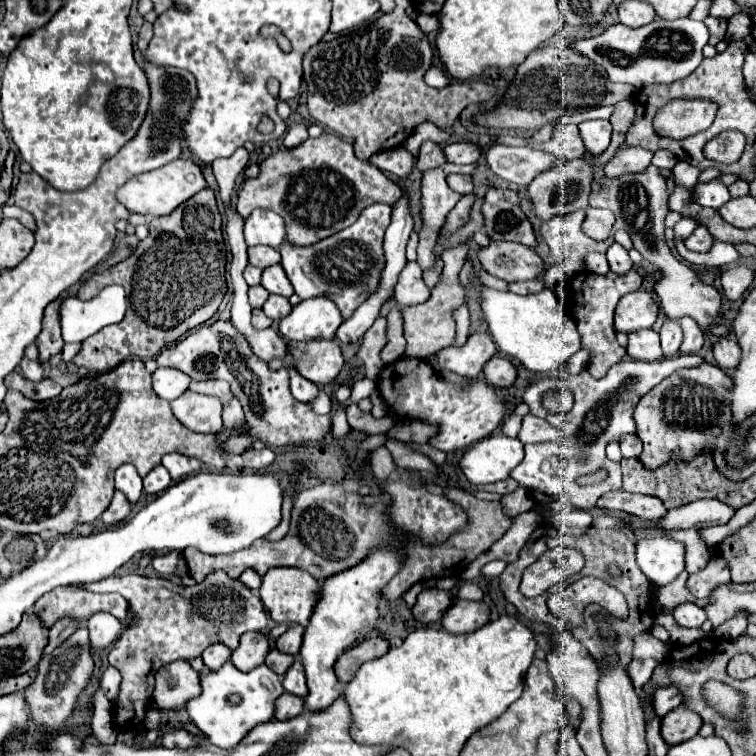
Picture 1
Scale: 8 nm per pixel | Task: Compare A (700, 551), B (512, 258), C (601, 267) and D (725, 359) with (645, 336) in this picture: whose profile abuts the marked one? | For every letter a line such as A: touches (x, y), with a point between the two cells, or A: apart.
A: apart
B: apart
C: apart
D: apart

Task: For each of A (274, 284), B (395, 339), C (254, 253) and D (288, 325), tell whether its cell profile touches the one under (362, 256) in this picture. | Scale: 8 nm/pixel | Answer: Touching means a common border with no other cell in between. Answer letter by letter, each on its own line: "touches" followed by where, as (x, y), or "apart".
A: touches (287, 277)
B: apart
C: touches (280, 255)
D: touches (331, 301)

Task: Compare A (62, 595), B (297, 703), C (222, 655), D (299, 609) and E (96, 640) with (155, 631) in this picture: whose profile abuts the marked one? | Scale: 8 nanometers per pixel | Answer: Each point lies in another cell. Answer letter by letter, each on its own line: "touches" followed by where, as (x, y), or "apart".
A: touches (105, 592)
B: apart
C: touches (214, 643)
D: touches (263, 604)
E: touches (127, 628)

